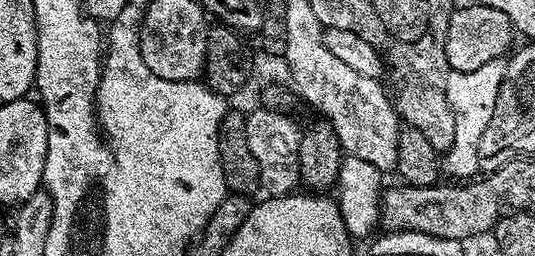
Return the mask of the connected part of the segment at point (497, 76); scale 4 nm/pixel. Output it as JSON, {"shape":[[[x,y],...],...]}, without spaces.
{"shape":[[[499,58],[490,60],[490,64],[482,64],[482,68],[474,68],[474,72],[448,71],[446,100],[450,100],[450,108],[454,112],[454,144],[443,155],[442,166],[456,177],[453,179],[472,180],[481,173],[478,144],[486,128],[490,128],[490,116],[494,116],[494,104],[498,104],[498,92],[507,67],[507,61]]]}

